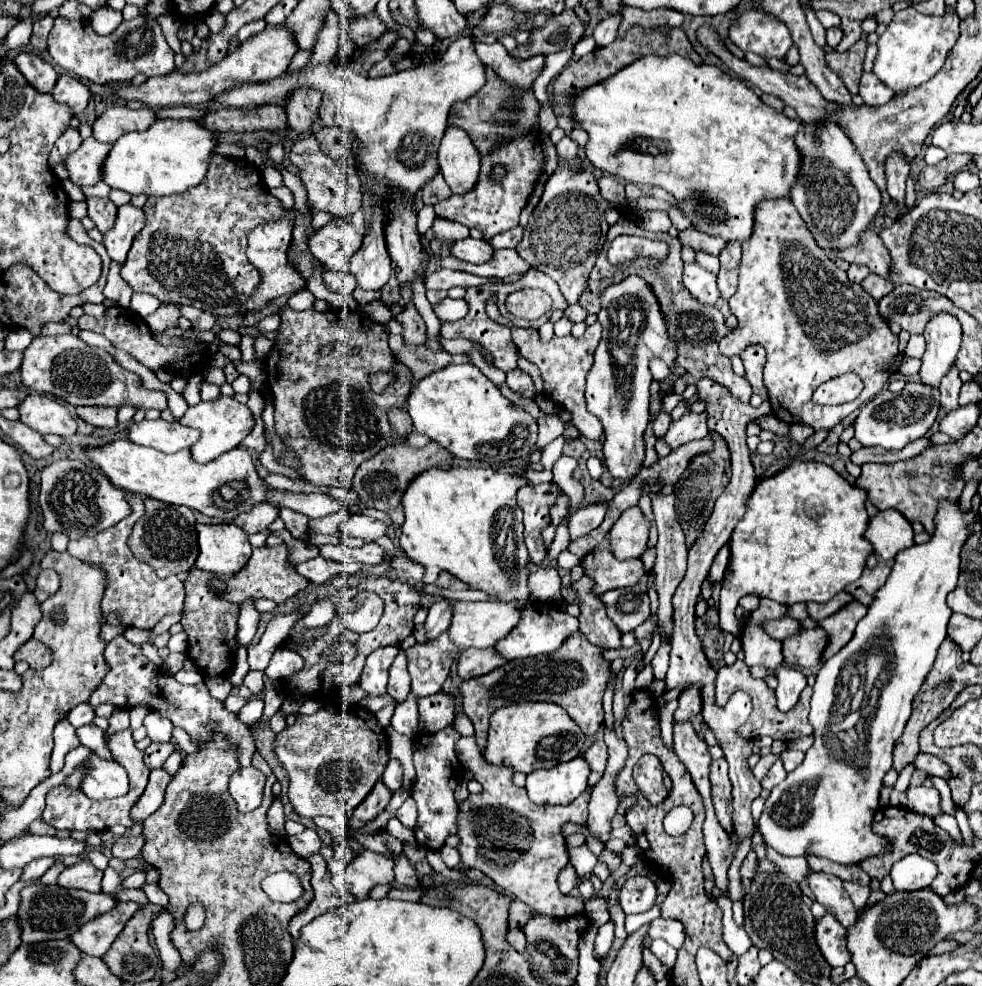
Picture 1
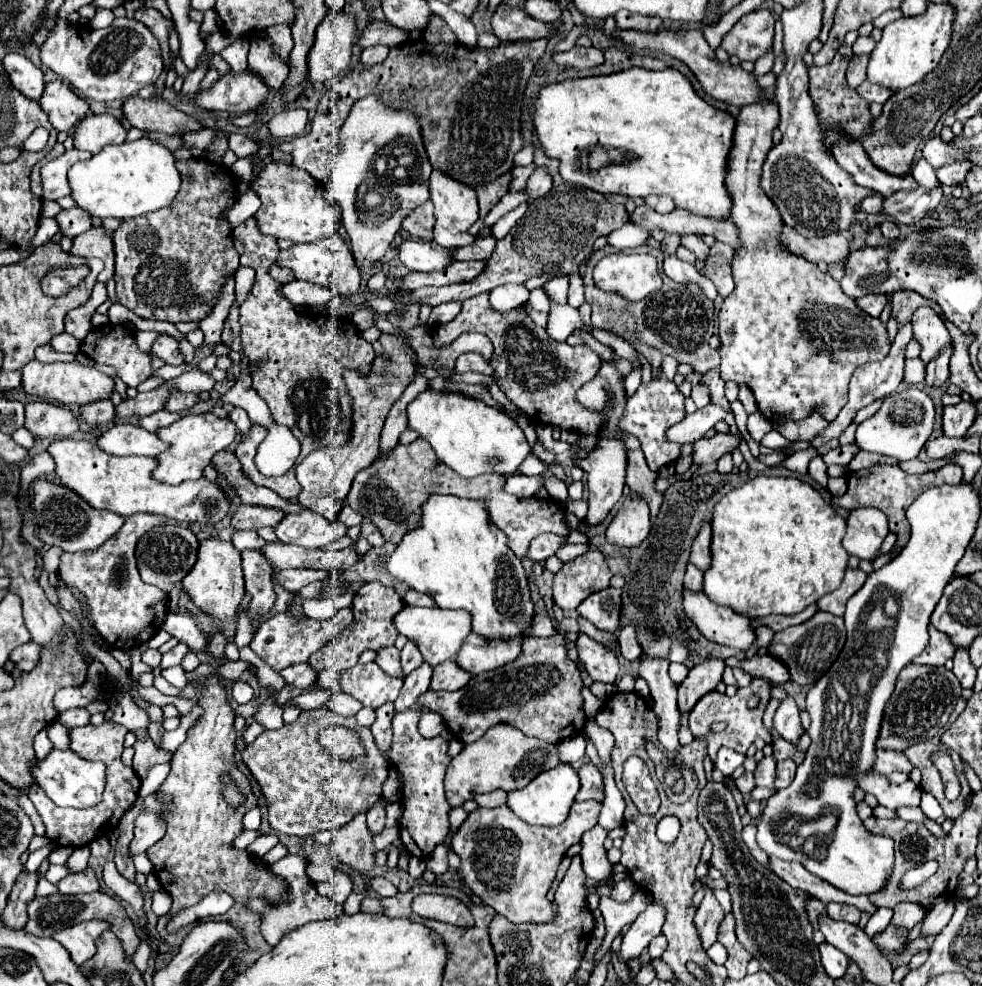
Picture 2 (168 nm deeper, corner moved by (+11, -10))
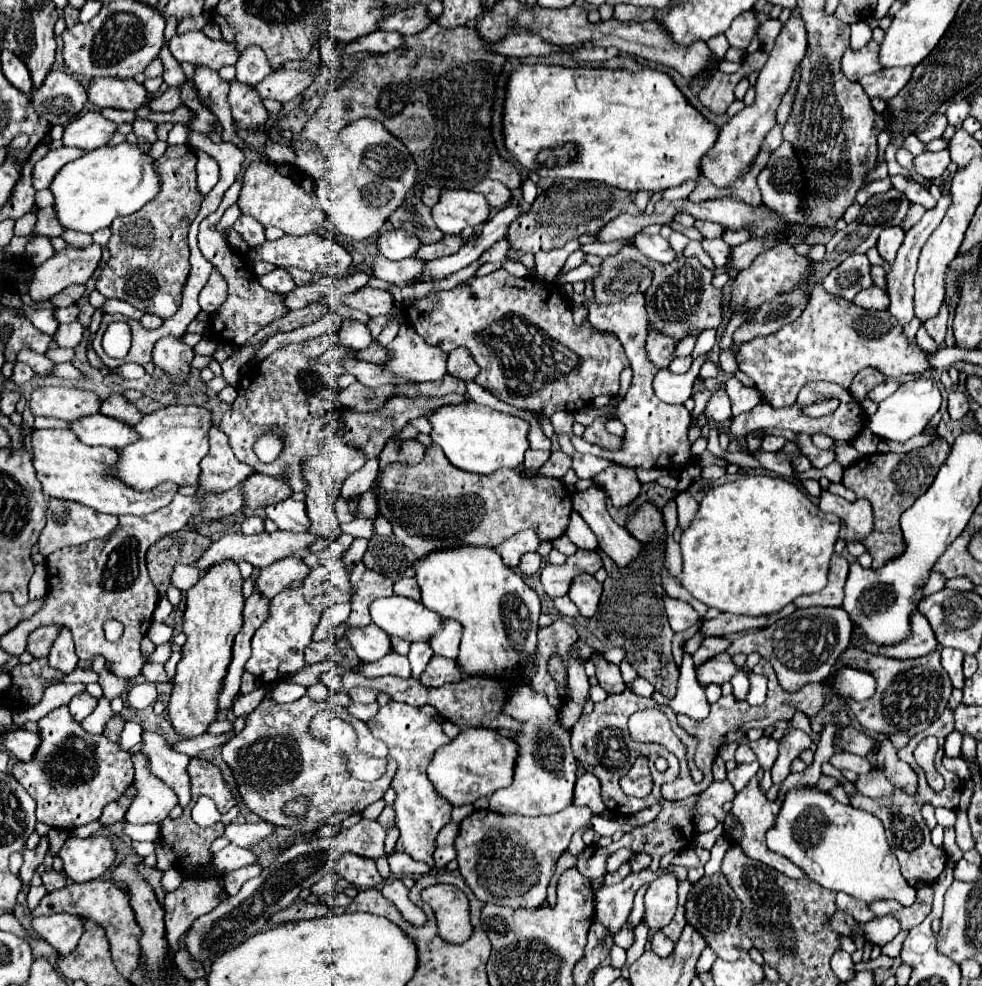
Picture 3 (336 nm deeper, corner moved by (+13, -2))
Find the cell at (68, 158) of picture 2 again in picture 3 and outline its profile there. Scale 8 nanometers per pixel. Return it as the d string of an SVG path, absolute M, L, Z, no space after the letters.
M59 146L55 150L49 150L47 156L43 156L35 168L33 168L33 186L35 190L43 190L49 188L55 174L71 160L83 156L85 152L81 148L67 148L67 146Z

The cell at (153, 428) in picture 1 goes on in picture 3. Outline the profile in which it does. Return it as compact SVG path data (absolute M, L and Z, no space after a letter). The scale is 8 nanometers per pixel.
M103 414L85 416L77 422L73 422L71 430L85 442L87 446L109 446L109 448L125 448L133 442L137 442L137 432L121 422L113 420Z

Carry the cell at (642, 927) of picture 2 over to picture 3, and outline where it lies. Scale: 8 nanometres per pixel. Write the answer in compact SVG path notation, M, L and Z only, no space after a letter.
M661 874L649 884L643 914L643 922L649 930L661 930L669 920L673 920L677 908L677 882L679 880L673 874Z

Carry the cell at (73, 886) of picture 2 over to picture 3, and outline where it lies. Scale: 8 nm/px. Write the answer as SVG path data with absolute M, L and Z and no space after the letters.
M69 838L59 850L63 868L73 882L89 882L111 866L115 852L107 838Z

